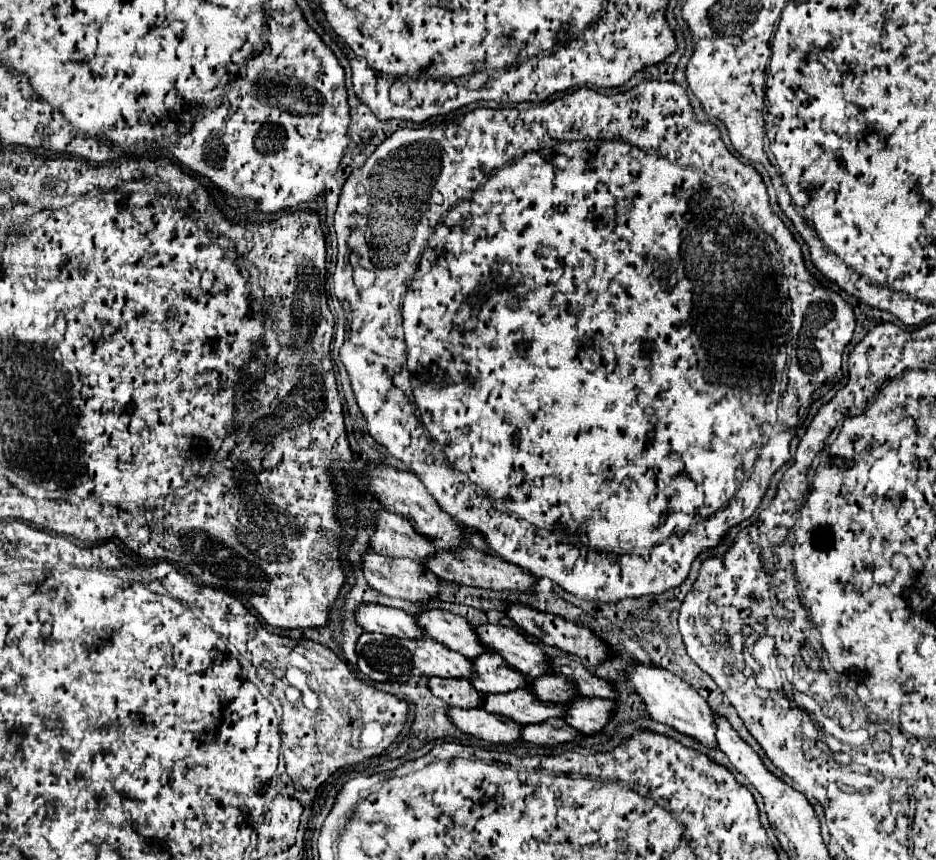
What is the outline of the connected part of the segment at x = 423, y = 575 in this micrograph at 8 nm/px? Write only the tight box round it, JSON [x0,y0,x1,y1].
[362,552,438,602]

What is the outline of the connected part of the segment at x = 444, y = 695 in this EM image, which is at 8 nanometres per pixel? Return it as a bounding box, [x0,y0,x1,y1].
[428,676,482,708]

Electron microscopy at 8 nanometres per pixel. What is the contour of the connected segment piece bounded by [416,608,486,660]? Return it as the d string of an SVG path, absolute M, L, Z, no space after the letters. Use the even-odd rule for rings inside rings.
M430 608L422 610L416 616L416 624L426 632L426 636L446 644L450 650L456 650L470 660L486 652L482 650L482 646L478 646L478 638L474 638L474 628L468 626L462 616L440 608Z

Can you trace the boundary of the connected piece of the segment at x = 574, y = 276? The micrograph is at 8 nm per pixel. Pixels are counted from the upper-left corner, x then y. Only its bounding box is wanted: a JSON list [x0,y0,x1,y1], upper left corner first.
[334,80,856,602]

